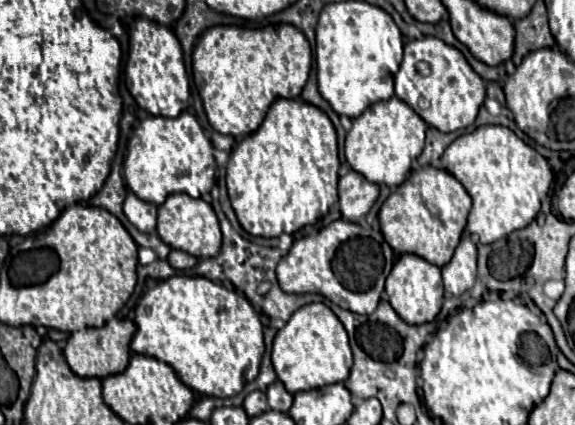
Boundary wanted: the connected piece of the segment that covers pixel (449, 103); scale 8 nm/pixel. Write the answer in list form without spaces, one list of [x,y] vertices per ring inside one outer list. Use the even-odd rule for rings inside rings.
[[[426,36],[422,40],[410,40],[404,46],[404,60],[400,70],[394,74],[396,98],[406,102],[428,126],[440,132],[454,132],[468,128],[486,100],[486,84],[484,80],[470,68],[462,52],[454,46],[444,44],[434,36]],[[426,62],[430,66],[430,74],[424,76],[416,70],[416,64]]]

